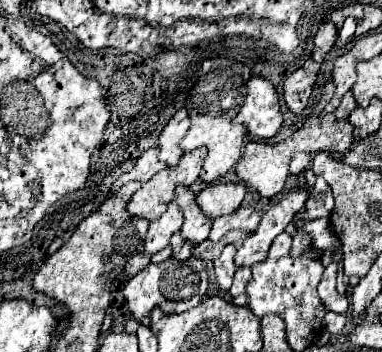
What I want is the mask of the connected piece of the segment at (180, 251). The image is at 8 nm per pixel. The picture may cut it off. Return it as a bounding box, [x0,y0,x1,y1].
[171,233,195,261]

